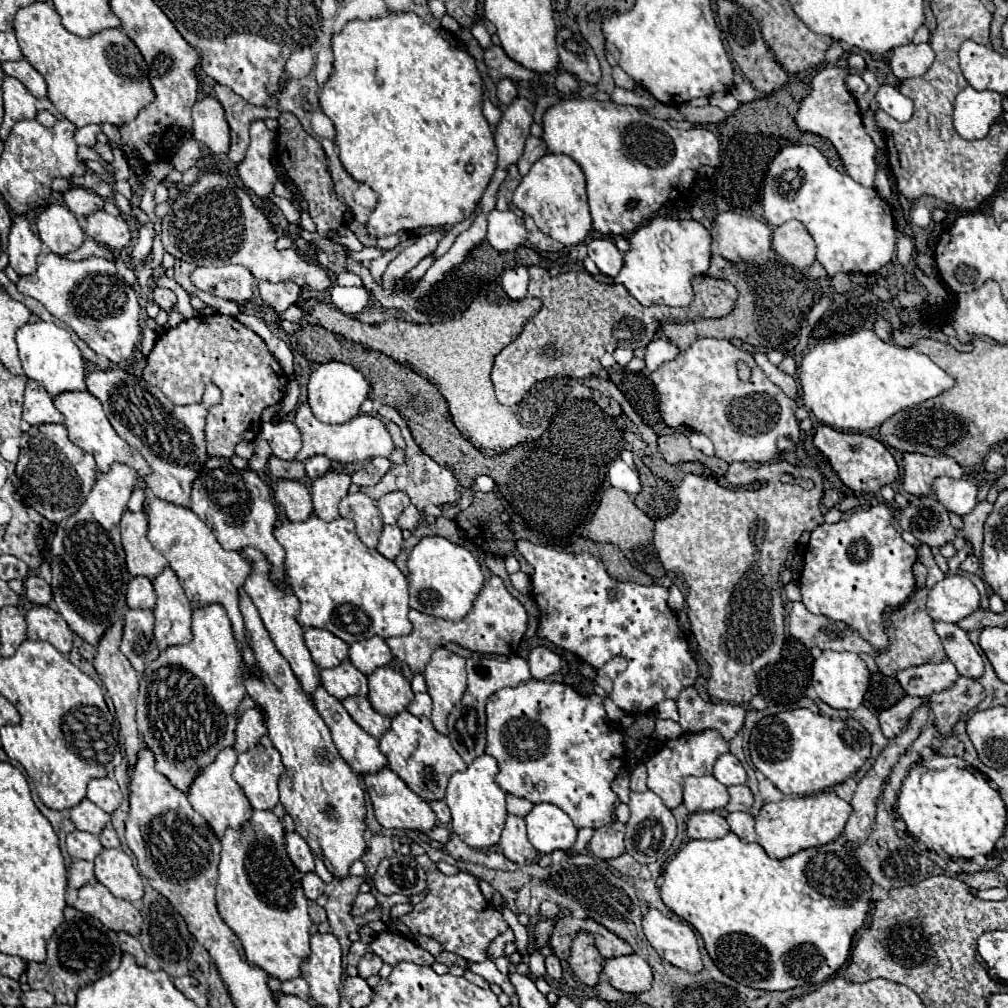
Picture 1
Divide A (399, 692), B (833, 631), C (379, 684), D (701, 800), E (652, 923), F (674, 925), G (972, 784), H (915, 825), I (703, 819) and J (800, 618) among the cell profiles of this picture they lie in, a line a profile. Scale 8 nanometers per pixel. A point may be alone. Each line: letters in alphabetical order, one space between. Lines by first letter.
A C
B J
D
E F
G H
I

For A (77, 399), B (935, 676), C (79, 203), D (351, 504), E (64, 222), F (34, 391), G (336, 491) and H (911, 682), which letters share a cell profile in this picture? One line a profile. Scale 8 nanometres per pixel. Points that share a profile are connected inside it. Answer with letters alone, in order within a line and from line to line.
A
B H
C
D
E
F
G

